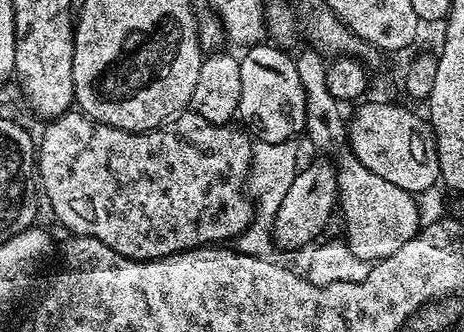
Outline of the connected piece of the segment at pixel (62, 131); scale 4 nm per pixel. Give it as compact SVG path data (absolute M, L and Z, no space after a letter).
M67 111L60 116L53 118L50 125L42 133L42 138L38 141L38 177L42 180L42 189L46 192L46 197L50 200L50 209L58 216L58 221L66 229L71 229L71 234L80 237L91 237L100 239L112 251L116 251L125 257L136 258L139 261L151 258L172 256L174 253L184 252L188 249L209 246L211 243L222 243L228 237L237 238L250 225L250 203L242 197L244 194L244 178L248 173L248 161L242 158L242 148L247 148L246 137L236 130L230 129L229 124L217 125L208 123L208 119L199 116L193 111L183 111L173 119L167 120L156 129L145 131L131 131L122 129L119 125L107 123L105 120L93 121L90 117L85 117L82 113Z

